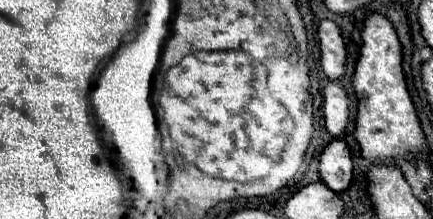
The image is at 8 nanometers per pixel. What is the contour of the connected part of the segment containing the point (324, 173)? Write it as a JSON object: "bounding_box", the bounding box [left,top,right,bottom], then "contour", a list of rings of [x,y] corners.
{"bounding_box":[319,139,353,193],"contour":[[[335,139],[323,149],[319,157],[319,175],[321,181],[335,193],[341,193],[349,187],[353,177],[353,161],[345,141]]]}

